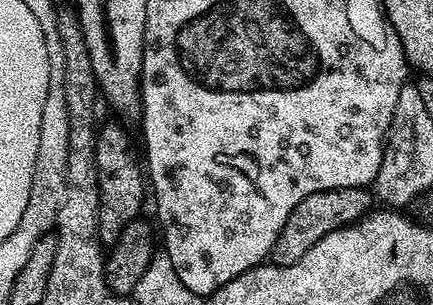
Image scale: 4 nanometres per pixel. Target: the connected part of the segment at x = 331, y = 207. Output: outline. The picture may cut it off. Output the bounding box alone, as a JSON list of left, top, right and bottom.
[271,186,374,266]

